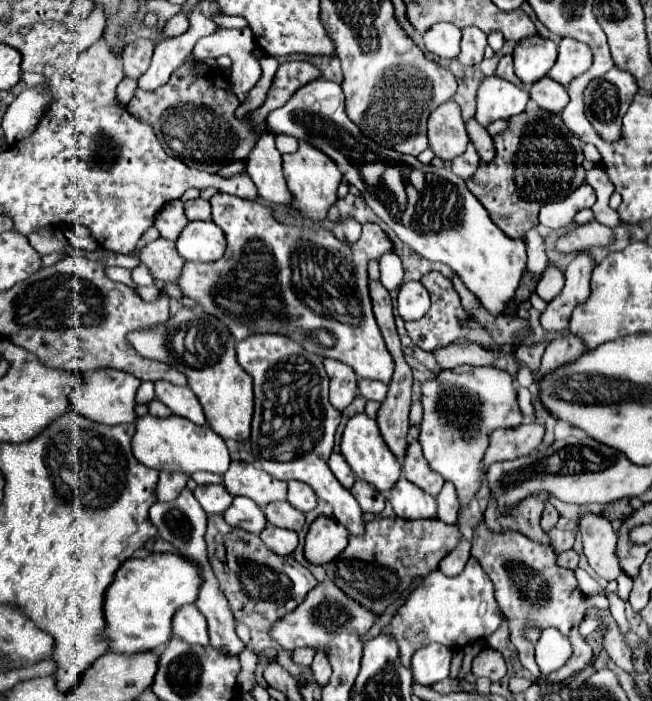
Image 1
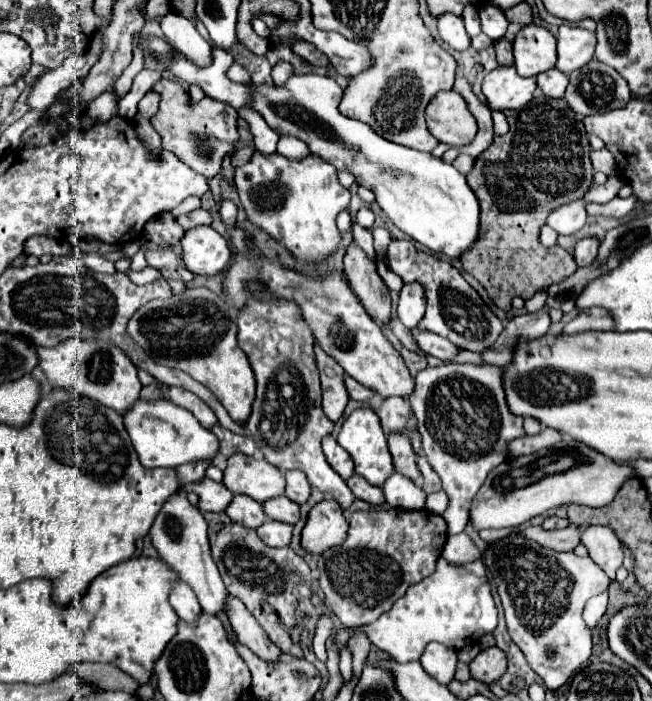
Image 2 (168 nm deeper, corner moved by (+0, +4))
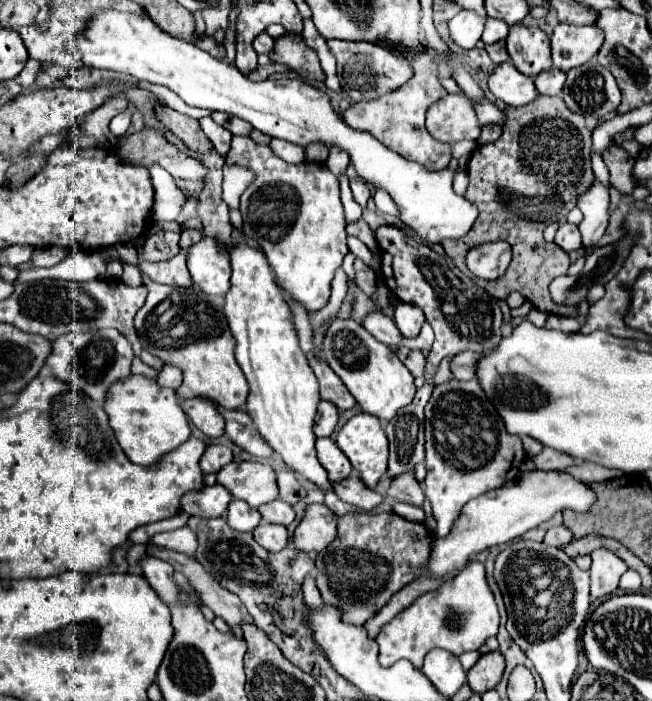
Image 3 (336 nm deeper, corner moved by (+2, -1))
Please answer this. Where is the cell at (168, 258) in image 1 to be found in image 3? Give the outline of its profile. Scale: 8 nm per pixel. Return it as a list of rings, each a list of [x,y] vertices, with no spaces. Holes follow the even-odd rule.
[[[183,253],[175,255],[169,261],[161,263],[149,263],[149,261],[139,261],[139,269],[153,281],[157,283],[167,283],[167,285],[179,285],[179,287],[189,287],[191,285],[191,275],[187,271],[187,257]]]

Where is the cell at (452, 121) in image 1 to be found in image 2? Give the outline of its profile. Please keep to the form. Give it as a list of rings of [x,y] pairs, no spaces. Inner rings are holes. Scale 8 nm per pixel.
[[[449,90],[439,92],[427,106],[425,112],[429,132],[453,148],[461,148],[475,138],[477,122],[467,108],[461,94]]]

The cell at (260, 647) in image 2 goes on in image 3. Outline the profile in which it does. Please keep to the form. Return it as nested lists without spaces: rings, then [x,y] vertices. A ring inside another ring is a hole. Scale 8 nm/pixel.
[[[153,543],[147,545],[147,553],[169,561],[175,571],[181,571],[189,579],[191,587],[199,593],[201,601],[211,607],[213,613],[221,617],[227,625],[241,625],[243,621],[251,621],[251,615],[245,611],[245,605],[237,599],[237,595],[225,591],[213,577],[207,575],[207,571],[195,559],[189,559],[189,555],[177,555],[177,551],[153,547]]]

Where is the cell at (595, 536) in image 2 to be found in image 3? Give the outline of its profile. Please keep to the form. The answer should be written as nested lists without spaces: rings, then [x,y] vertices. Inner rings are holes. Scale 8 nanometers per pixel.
[[[597,549],[591,553],[591,595],[595,599],[609,597],[617,591],[621,575],[627,571],[627,565],[611,551]]]

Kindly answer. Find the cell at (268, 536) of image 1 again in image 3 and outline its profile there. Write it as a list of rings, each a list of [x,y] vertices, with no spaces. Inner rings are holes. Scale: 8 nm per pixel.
[[[261,521],[255,531],[253,531],[253,537],[255,541],[265,547],[267,551],[281,551],[285,549],[287,541],[289,541],[289,535],[287,535],[287,527],[281,527],[281,525],[269,525],[265,521]]]

